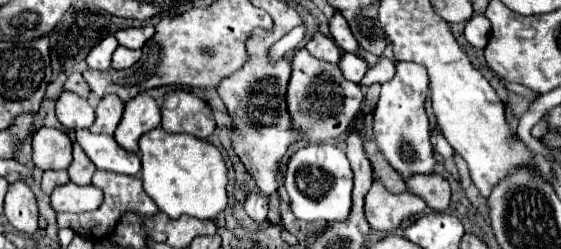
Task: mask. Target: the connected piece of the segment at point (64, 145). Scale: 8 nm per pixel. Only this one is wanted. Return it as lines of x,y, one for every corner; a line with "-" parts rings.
39,128
33,134
33,162
41,170
65,170
71,164
71,138
59,128

